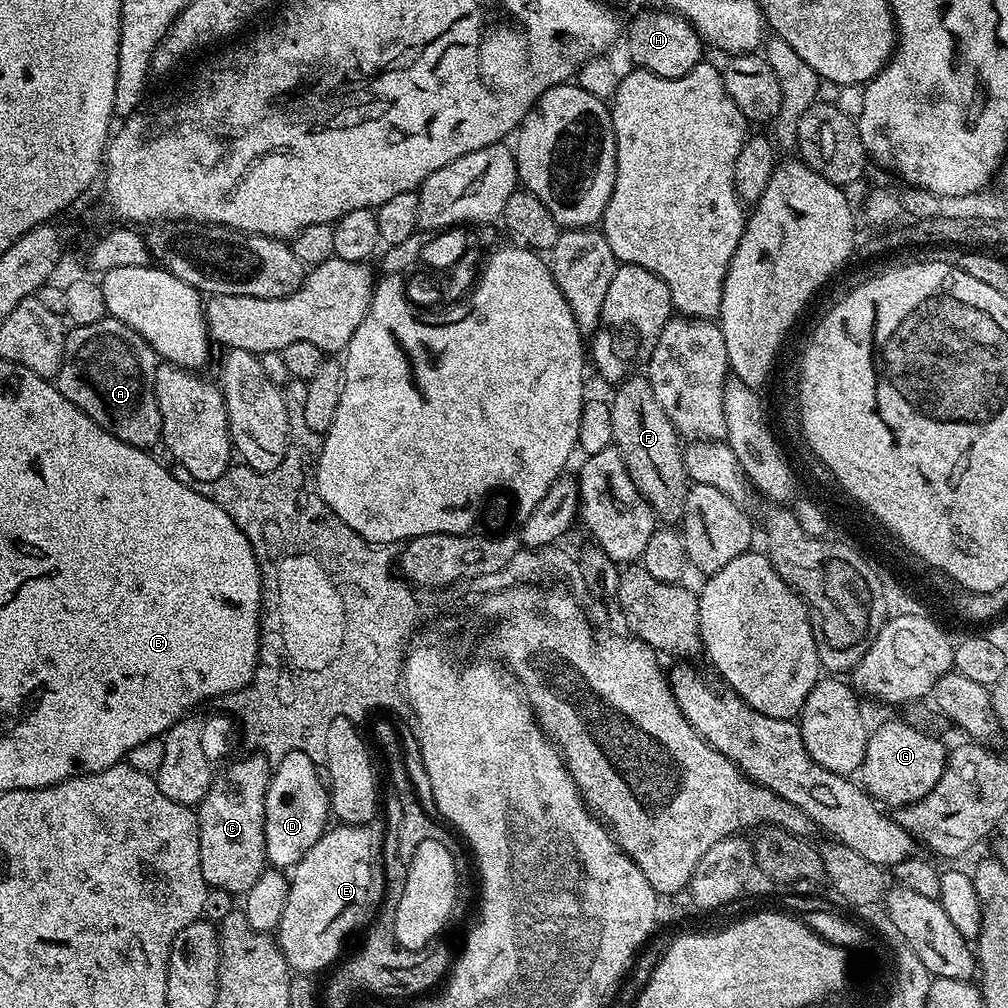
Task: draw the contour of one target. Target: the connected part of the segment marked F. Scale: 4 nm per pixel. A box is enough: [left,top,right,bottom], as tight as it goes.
[610,374,690,522]

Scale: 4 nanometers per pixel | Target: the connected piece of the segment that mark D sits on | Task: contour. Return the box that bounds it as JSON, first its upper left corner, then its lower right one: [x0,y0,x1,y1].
[264,752,330,870]

